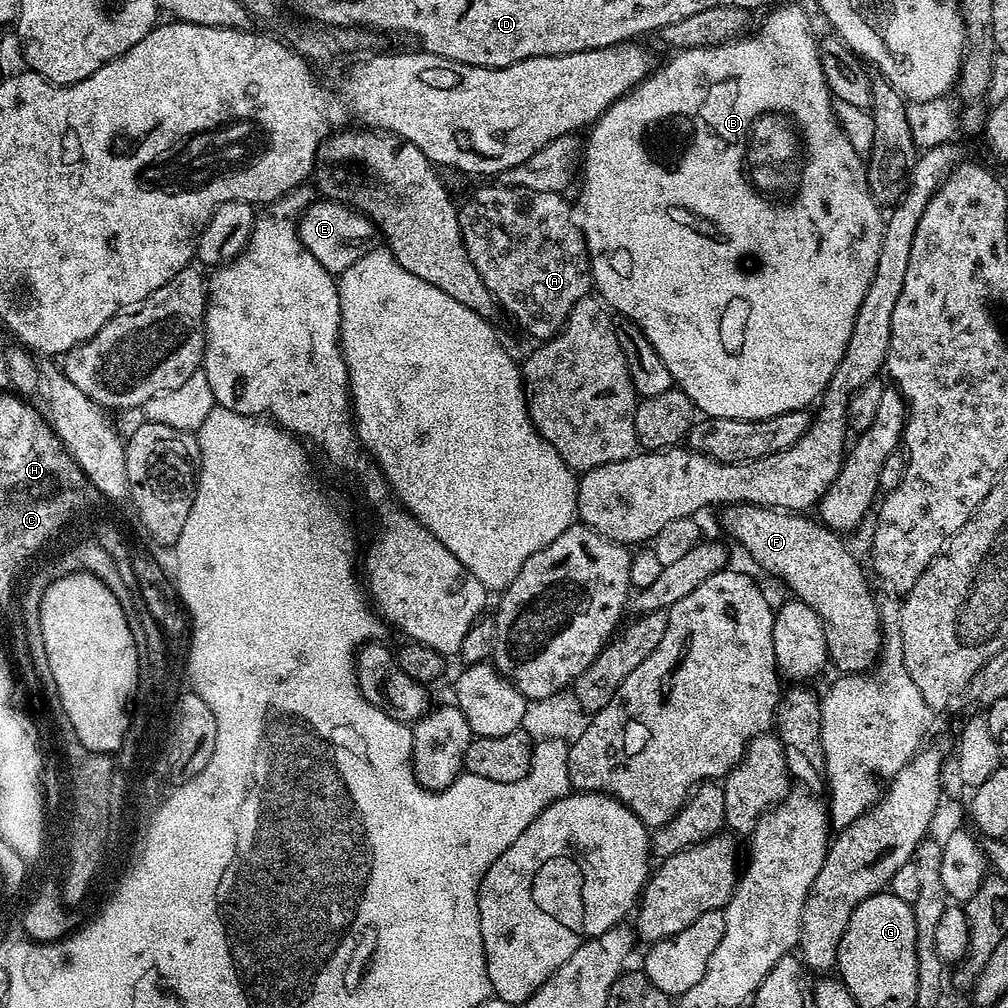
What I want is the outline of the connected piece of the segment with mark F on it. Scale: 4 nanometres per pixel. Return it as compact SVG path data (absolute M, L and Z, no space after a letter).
M729 504L721 512L724 512L720 516L721 526L752 555L753 562L784 581L795 599L806 603L818 614L824 626L831 665L835 665L842 674L860 674L871 669L879 657L884 630L881 630L878 606L866 576L853 554L838 538L839 533L815 519L806 518L807 515L761 508L759 504Z

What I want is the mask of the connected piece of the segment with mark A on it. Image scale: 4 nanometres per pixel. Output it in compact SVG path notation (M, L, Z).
M492 183L459 205L465 248L501 309L543 342L563 328L574 302L593 291L588 244L561 193Z

